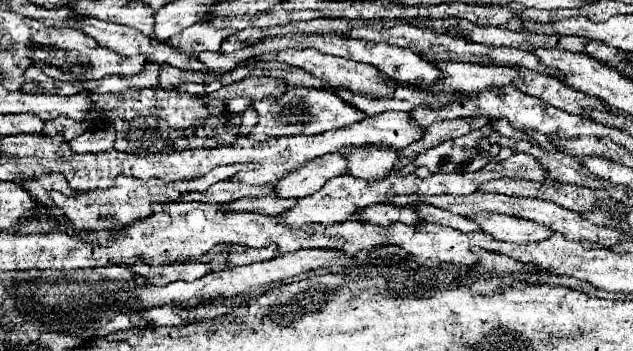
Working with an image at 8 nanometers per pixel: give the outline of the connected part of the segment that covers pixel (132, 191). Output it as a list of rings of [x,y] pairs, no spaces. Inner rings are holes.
[[[257,163],[251,165],[227,165],[227,167],[215,167],[209,173],[205,173],[203,177],[197,179],[187,179],[187,181],[173,181],[173,183],[165,183],[161,179],[133,179],[133,177],[125,177],[119,175],[117,183],[105,191],[89,191],[89,193],[77,193],[75,197],[65,197],[61,193],[51,193],[51,197],[55,199],[55,205],[59,209],[63,209],[63,213],[67,215],[69,223],[73,229],[107,229],[107,227],[115,227],[115,225],[129,225],[137,219],[145,219],[147,215],[153,213],[151,205],[153,203],[175,203],[179,201],[179,197],[183,193],[189,191],[205,191],[209,189],[213,183],[217,181],[225,181],[233,175],[237,175],[239,171],[247,171],[247,169],[255,169]]]

